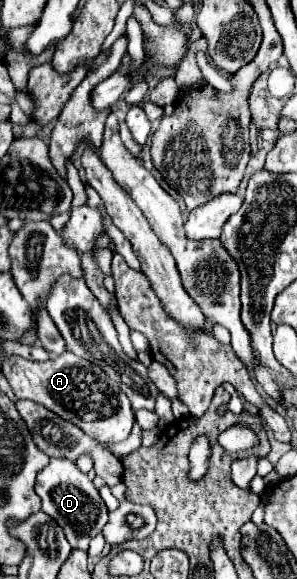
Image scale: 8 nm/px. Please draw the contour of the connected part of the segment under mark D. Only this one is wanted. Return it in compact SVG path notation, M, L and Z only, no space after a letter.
M50 458L50 464L36 478L36 494L42 498L42 510L52 520L58 522L58 526L64 530L64 534L66 534L72 548L86 550L88 542L96 534L102 532L102 528L104 528L104 524L108 520L106 504L100 498L96 486L70 460Z

